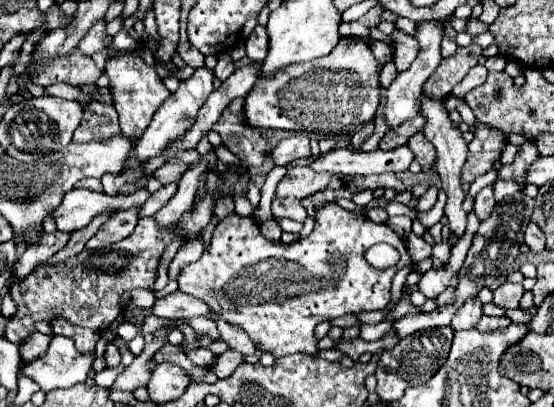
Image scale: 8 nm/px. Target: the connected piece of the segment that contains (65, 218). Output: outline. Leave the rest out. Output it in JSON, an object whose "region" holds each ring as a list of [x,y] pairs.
{"region":[[[71,189],[69,193],[65,193],[61,205],[57,207],[57,211],[51,213],[51,217],[55,219],[55,225],[59,231],[71,233],[73,229],[81,229],[85,227],[91,217],[105,213],[105,211],[119,211],[119,209],[129,209],[133,205],[143,205],[149,199],[149,191],[147,189],[139,189],[137,193],[129,195],[129,197],[111,197],[107,193],[95,193],[95,191],[87,191],[87,189]]]}

